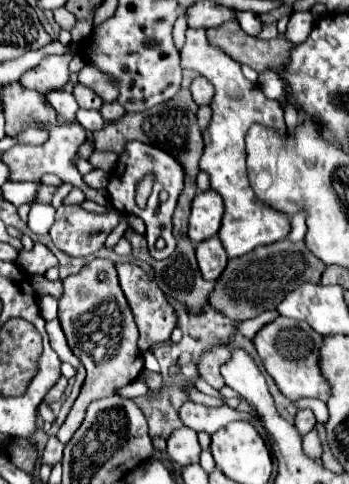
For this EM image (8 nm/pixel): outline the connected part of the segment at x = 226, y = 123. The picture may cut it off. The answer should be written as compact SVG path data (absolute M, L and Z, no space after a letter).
M187 28L187 42L181 48L181 66L197 70L215 86L215 96L211 104L213 116L203 132L205 150L199 166L203 172L209 174L211 188L221 194L225 204L225 214L219 228L223 248L227 250L229 258L235 258L251 252L257 246L283 240L289 234L289 218L281 212L271 210L255 198L247 180L245 166L245 134L253 122L261 122L263 126L271 126L285 132L285 120L279 102L265 98L263 92L243 76L241 64L231 60L219 48L211 46L205 38L205 30L201 28Z

